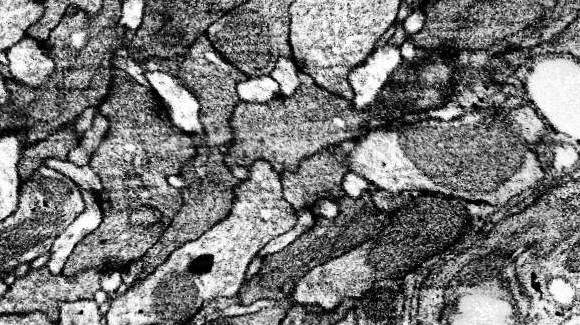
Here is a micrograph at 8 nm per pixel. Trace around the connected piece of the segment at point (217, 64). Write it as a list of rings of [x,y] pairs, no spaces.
[[[207,35],[197,37],[197,41],[193,41],[193,45],[187,49],[181,65],[181,69],[189,69],[193,73],[193,93],[197,95],[199,103],[201,103],[201,123],[203,123],[203,141],[209,149],[203,149],[203,145],[199,147],[199,157],[203,153],[215,153],[213,147],[225,147],[231,141],[231,125],[229,119],[233,115],[235,105],[241,101],[237,95],[237,81],[245,79],[245,73],[239,73],[239,69],[235,69],[235,65],[231,65],[227,59],[223,59],[211,45],[211,41],[207,39]]]

